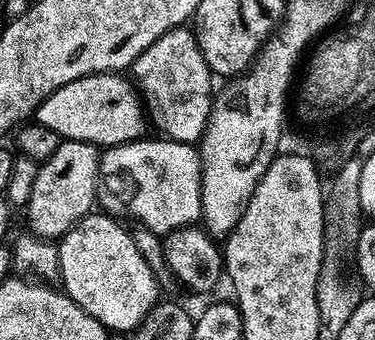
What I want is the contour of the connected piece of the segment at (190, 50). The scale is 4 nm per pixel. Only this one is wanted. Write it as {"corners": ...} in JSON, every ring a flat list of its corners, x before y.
{"corners":[[188,27,173,28,160,36,131,65,131,80,147,105,147,116,162,137,196,145,209,121,214,93,209,87,215,82,207,62,197,45,196,35]]}

